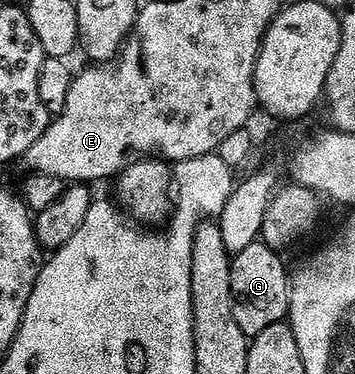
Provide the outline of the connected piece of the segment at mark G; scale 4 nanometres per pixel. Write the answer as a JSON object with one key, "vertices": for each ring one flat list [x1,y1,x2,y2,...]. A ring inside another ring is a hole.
{"vertices":[[256,241,249,245,249,249,241,249,231,260,231,272,233,273,233,305,237,325,241,325,241,333,245,333,248,340,256,339,269,325,277,325,284,322,291,314,291,280,292,276,287,275,287,267,283,264,284,256,267,246,262,241]]}

